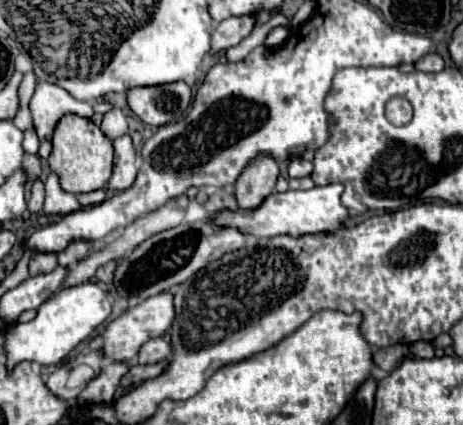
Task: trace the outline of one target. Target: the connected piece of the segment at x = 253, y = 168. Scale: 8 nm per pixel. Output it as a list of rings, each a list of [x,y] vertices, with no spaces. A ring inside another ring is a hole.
[[[253,158],[249,166],[241,172],[241,178],[235,182],[235,196],[239,202],[239,208],[257,208],[273,190],[279,176],[279,166],[275,158]]]

